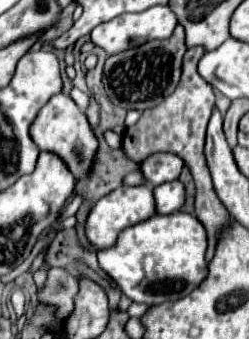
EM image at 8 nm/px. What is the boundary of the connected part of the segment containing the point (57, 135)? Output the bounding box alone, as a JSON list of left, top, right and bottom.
[30,94,98,180]

